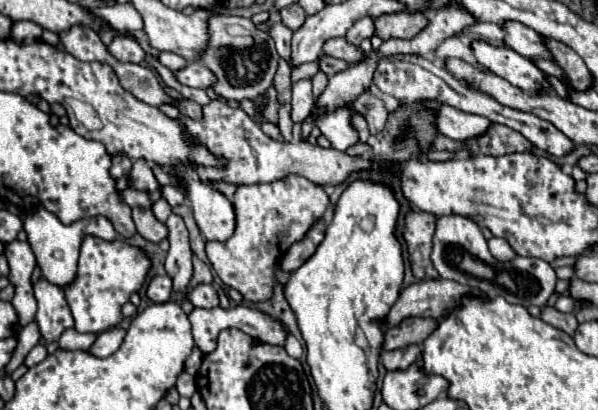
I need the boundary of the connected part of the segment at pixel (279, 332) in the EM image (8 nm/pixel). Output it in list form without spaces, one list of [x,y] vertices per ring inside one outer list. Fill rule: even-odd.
[[[218,306],[218,308],[210,308],[210,310],[194,308],[188,314],[188,320],[192,324],[194,342],[196,342],[196,346],[200,348],[202,354],[210,354],[216,348],[216,338],[220,334],[220,330],[226,330],[226,328],[238,328],[238,330],[246,332],[248,336],[252,336],[256,340],[262,340],[264,344],[278,344],[278,346],[284,346],[286,334],[288,334],[286,328],[282,328],[282,324],[278,324],[278,320],[270,320],[270,316],[266,316],[264,312],[248,308],[248,306],[230,306],[230,308],[220,308]]]

